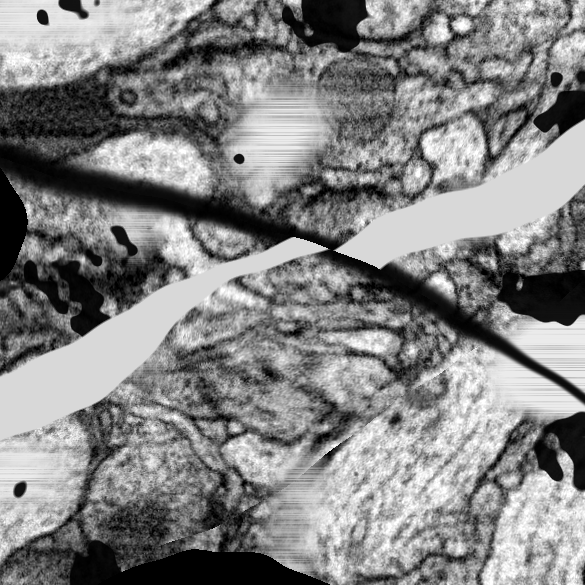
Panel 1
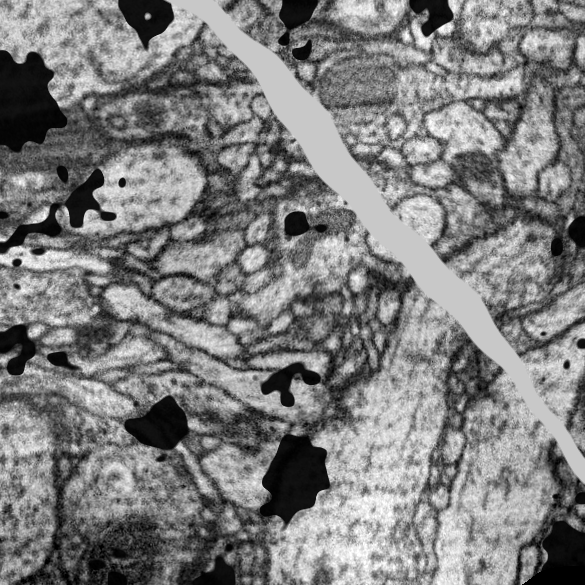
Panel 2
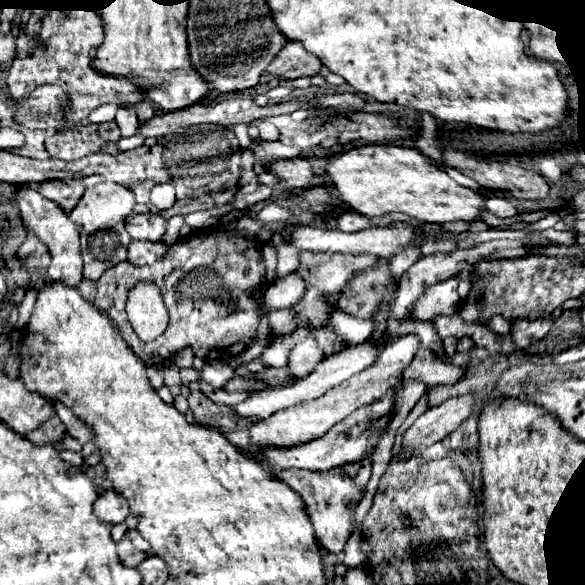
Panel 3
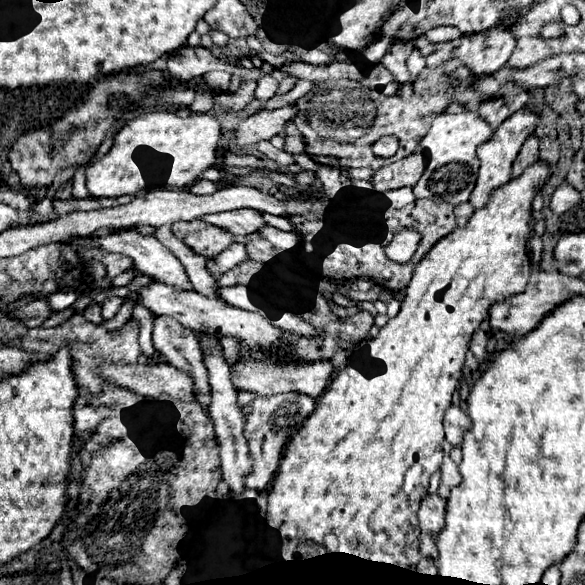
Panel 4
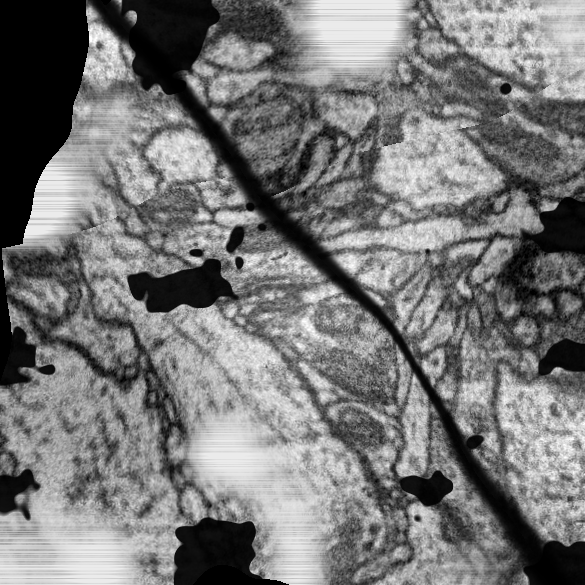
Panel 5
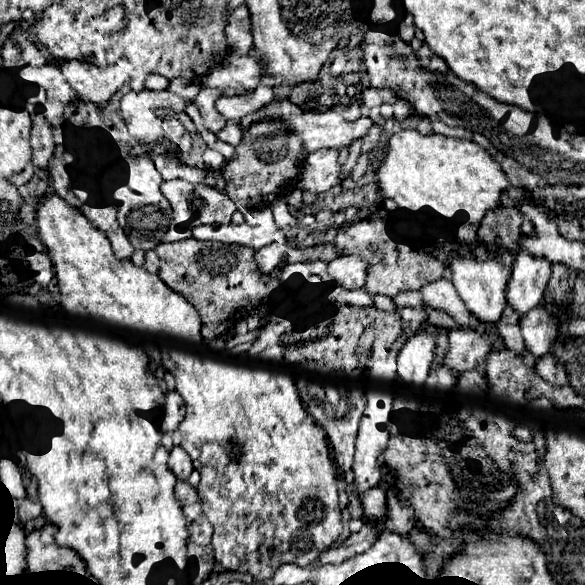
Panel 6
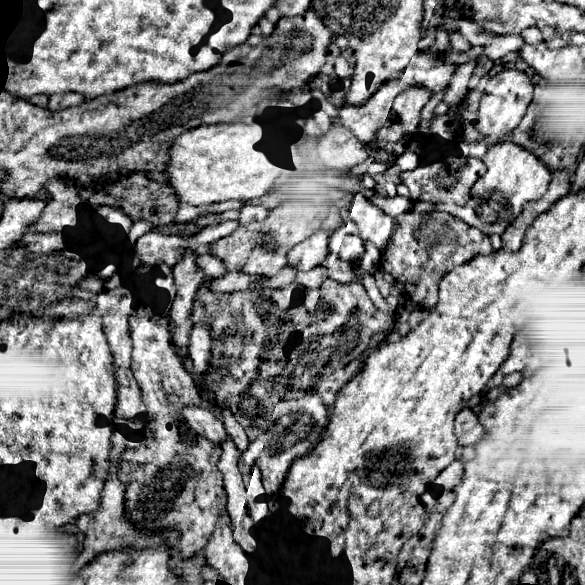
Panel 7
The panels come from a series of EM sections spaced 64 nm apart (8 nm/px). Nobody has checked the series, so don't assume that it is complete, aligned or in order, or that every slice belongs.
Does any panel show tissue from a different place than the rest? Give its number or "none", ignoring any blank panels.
none

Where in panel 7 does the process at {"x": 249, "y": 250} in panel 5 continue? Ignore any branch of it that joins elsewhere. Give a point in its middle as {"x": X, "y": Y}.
{"x": 422, "y": 247}

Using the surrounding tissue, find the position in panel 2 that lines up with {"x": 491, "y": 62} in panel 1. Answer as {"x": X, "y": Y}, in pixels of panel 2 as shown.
{"x": 469, "y": 61}

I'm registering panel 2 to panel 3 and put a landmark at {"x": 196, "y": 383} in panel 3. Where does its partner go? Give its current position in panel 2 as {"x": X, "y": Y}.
{"x": 349, "y": 316}

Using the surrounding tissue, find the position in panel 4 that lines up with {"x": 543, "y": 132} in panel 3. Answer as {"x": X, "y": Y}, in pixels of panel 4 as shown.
{"x": 0, "y": 85}

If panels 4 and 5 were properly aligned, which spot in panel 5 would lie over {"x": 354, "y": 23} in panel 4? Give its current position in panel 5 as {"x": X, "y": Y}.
{"x": 251, "y": 21}

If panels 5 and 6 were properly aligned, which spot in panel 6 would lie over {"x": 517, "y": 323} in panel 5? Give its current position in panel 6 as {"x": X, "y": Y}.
{"x": 555, "y": 365}

